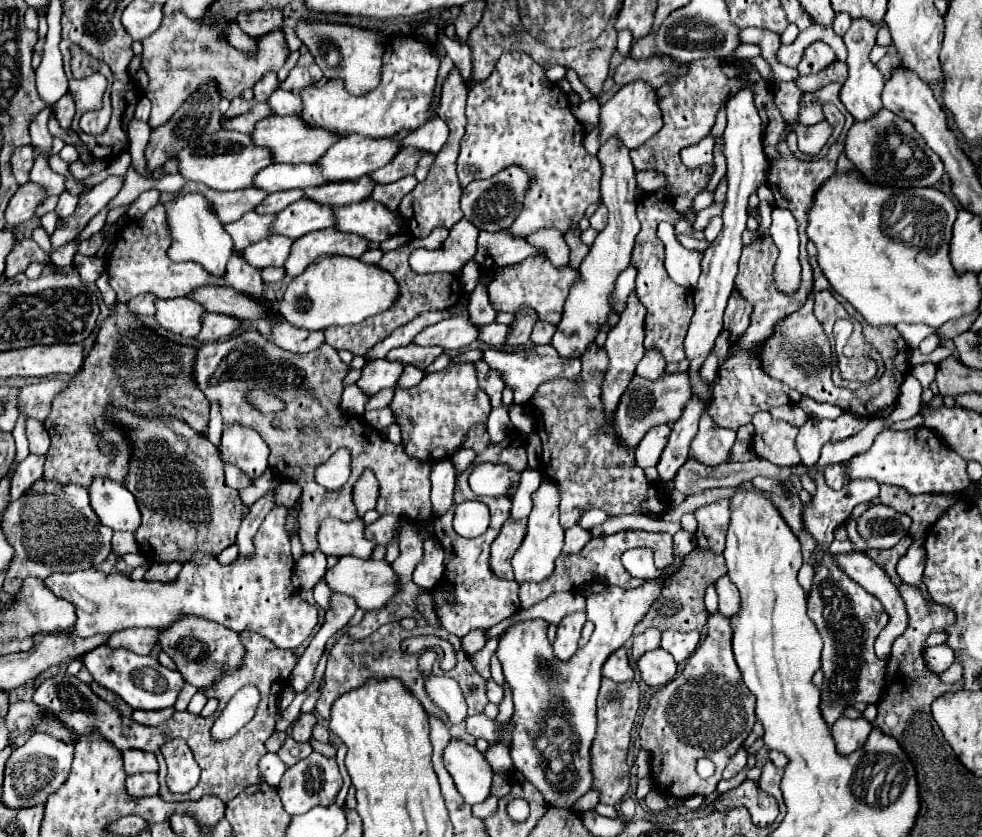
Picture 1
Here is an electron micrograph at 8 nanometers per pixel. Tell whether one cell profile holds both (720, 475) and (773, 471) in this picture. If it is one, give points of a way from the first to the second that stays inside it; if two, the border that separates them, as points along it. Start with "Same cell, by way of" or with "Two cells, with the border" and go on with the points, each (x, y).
Same cell, by way of (730, 469)

